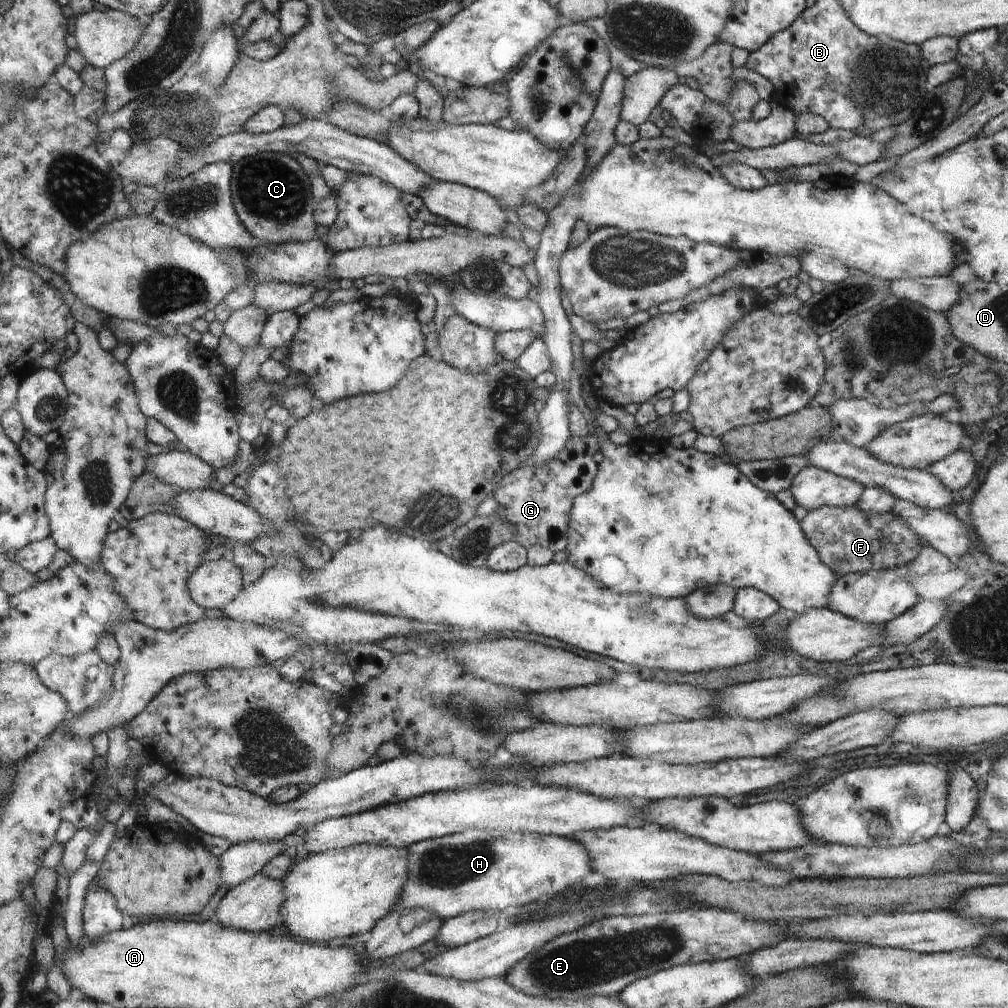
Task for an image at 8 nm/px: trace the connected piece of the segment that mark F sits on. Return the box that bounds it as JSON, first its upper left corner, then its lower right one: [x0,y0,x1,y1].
[799,505,924,576]

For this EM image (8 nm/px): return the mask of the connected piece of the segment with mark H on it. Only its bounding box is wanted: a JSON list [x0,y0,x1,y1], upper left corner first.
[398,829,592,920]

